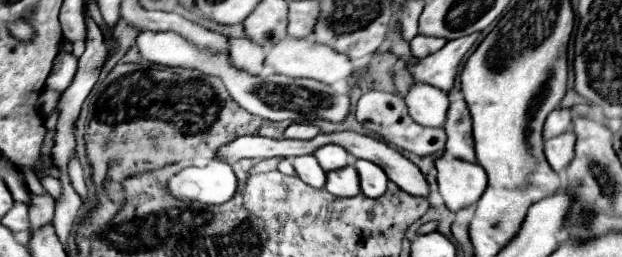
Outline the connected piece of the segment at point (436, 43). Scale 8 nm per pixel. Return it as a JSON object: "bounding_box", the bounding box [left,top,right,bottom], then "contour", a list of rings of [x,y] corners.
{"bounding_box":[410,34,446,58],"contour":[[[418,34],[416,38],[410,40],[410,52],[412,52],[412,56],[424,58],[424,56],[440,50],[444,44],[446,44],[444,38],[434,38],[434,36],[422,36],[422,34]]]}

